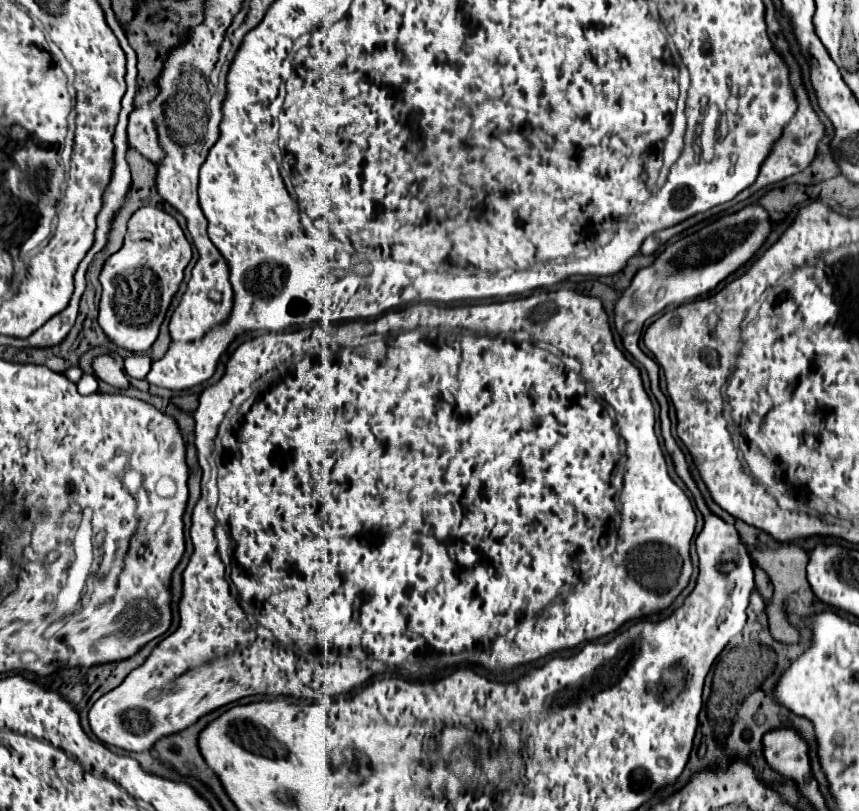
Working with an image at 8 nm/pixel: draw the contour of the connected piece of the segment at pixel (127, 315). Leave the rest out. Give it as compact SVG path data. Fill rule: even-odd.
M140 208L132 214L122 248L106 258L100 274L104 290L98 322L110 342L138 354L154 346L190 258L192 248L176 218L158 208Z

